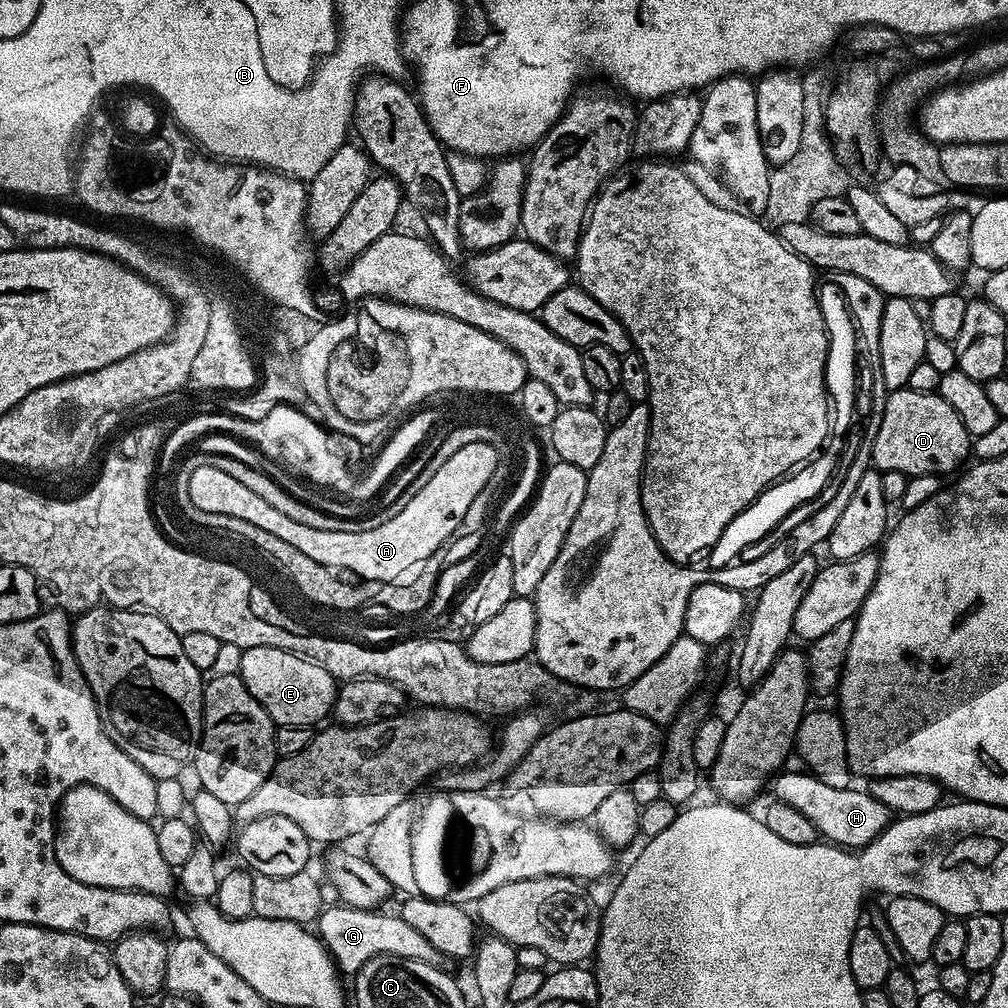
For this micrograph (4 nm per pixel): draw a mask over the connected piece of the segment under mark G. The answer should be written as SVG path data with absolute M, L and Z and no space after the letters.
M341 902L336 906L337 908L325 907L321 912L318 935L341 973L355 974L367 960L375 956L414 958L418 962L437 966L445 963L445 956L430 946L430 942L426 942L426 938L422 938L422 934L418 934L418 930L414 930L414 926L410 926L410 922L398 914L387 916L384 910L349 908Z

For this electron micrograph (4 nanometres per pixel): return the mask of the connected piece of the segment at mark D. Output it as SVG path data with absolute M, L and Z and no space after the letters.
M910 387L899 388L897 392L888 392L886 398L888 401L884 404L884 409L879 409L878 414L882 418L882 426L878 426L878 438L874 438L872 443L872 462L871 467L875 471L883 474L886 472L897 472L898 474L906 474L909 478L913 476L938 476L947 477L947 472L952 472L967 456L970 456L970 437L966 426L962 426L962 418L958 418L958 413L950 407L950 402L943 400L936 392L915 392Z

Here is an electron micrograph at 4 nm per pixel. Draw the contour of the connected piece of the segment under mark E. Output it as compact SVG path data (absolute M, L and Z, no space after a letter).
M254 646L239 653L238 674L259 704L264 707L273 725L303 724L316 726L324 715L333 711L338 681L326 674L322 666L298 654L274 646Z

